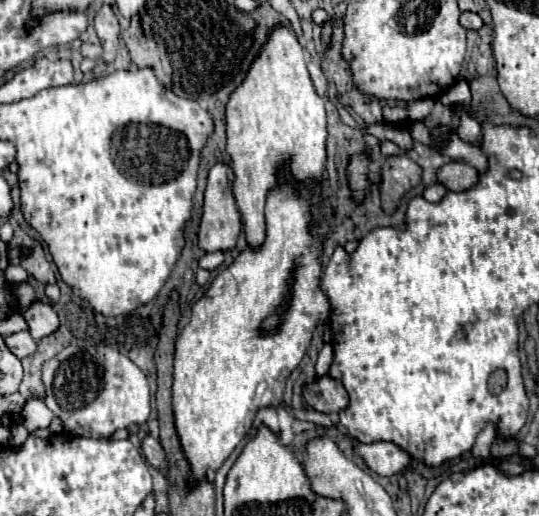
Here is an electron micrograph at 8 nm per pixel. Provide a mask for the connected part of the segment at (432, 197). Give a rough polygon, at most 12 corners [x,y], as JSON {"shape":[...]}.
{"shape":[[442,184],[424,190],[424,200],[440,202],[446,194]]}

